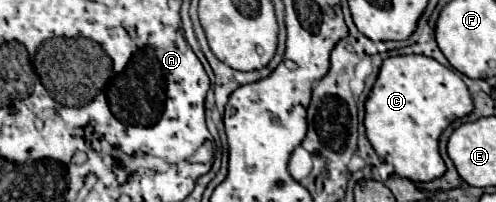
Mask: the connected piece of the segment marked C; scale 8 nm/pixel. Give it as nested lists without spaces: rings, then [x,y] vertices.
[[[390,56],[366,100],[366,138],[382,162],[394,166],[396,174],[412,182],[430,182],[446,172],[438,152],[442,130],[456,118],[472,112],[472,98],[460,74],[428,56]]]

